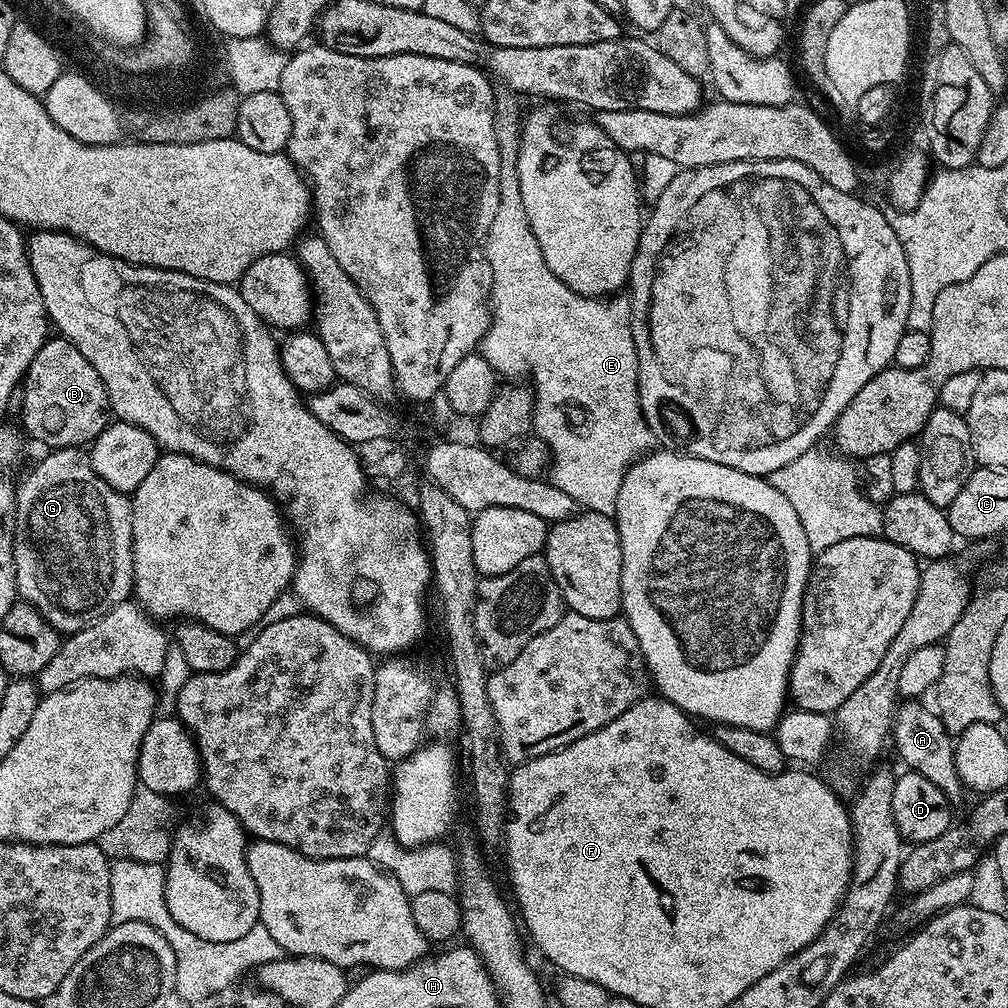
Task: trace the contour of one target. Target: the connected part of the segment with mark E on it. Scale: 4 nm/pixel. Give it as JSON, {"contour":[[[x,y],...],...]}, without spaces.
{"contour":[[[501,143],[498,214],[494,214],[494,222],[484,239],[484,253],[492,271],[490,322],[496,326],[492,336],[485,334],[488,348],[512,348],[516,352],[514,373],[532,372],[536,397],[534,432],[546,442],[550,453],[550,483],[558,486],[558,490],[566,490],[581,509],[615,517],[622,478],[628,467],[653,447],[654,436],[640,412],[640,371],[632,333],[632,301],[624,294],[607,298],[578,294],[546,266],[538,238],[530,230],[526,206],[522,206],[516,165],[519,153],[515,143]]]}

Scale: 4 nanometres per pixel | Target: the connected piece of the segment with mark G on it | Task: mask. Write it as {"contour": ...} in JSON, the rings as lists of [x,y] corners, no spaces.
{"contour":[[[83,447],[57,448],[47,453],[32,468],[32,473],[19,481],[16,489],[16,533],[14,534],[14,574],[16,590],[23,603],[34,606],[38,614],[61,634],[80,632],[103,618],[114,606],[125,603],[133,595],[132,586],[132,501],[125,493],[114,490],[92,468],[92,457]]]}

